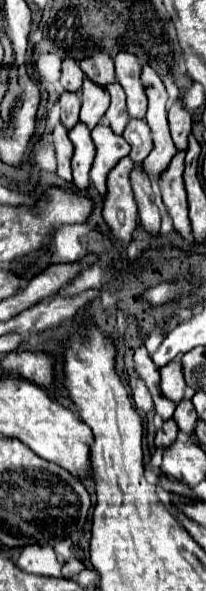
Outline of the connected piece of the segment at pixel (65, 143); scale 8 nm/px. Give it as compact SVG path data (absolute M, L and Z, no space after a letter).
M58 122L52 130L52 140L56 148L56 160L58 160L58 176L66 182L72 182L72 170L70 170L70 158L72 158L72 142L68 138L68 130L62 122Z

